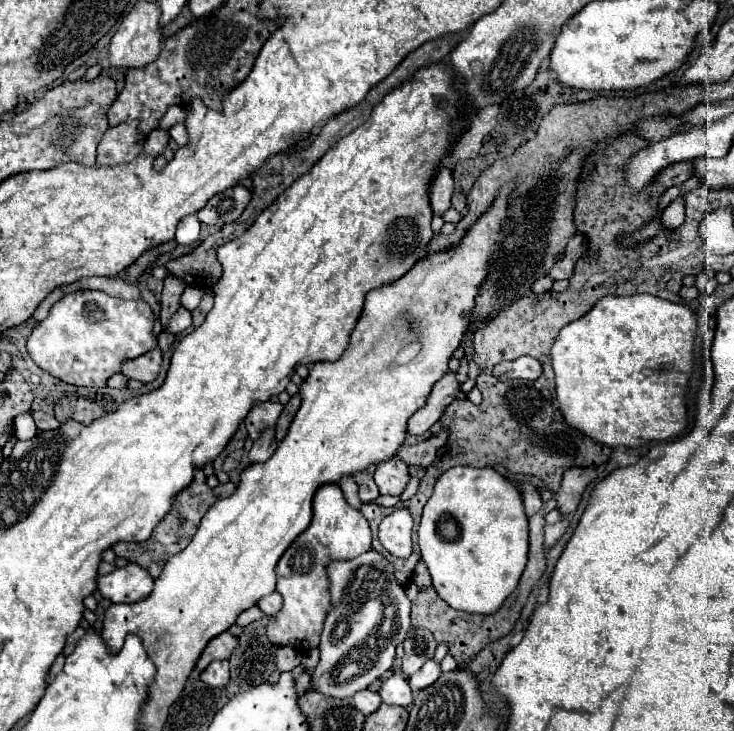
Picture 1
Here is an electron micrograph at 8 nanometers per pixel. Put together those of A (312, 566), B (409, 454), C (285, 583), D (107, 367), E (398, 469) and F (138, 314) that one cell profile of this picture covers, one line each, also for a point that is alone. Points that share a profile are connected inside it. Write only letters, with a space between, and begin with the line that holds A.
A C
B
D F
E

